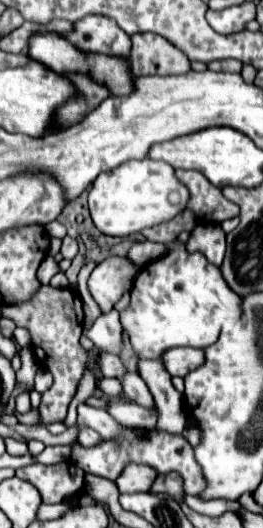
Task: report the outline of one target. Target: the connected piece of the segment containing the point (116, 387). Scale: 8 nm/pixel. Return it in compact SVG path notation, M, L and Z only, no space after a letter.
M101 378L97 382L97 388L103 390L111 400L116 402L122 402L121 393L122 393L122 384L121 379L118 378Z

